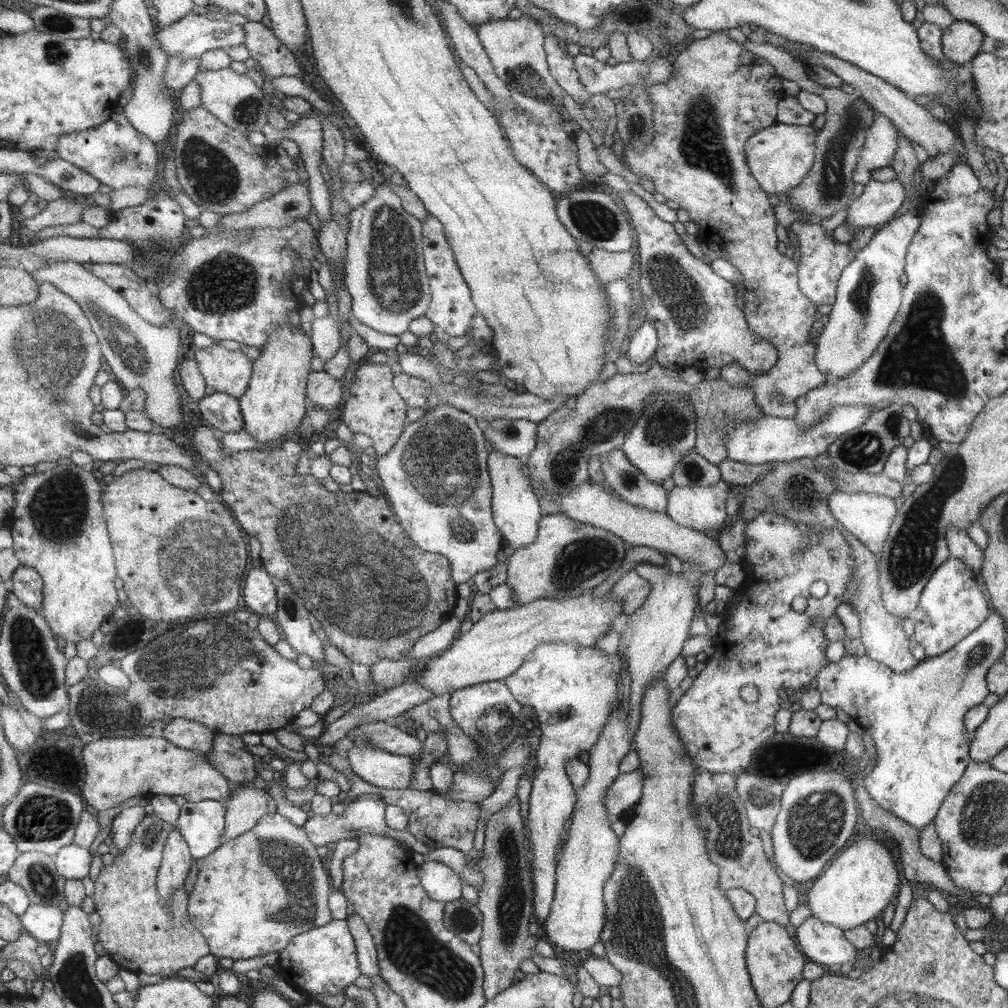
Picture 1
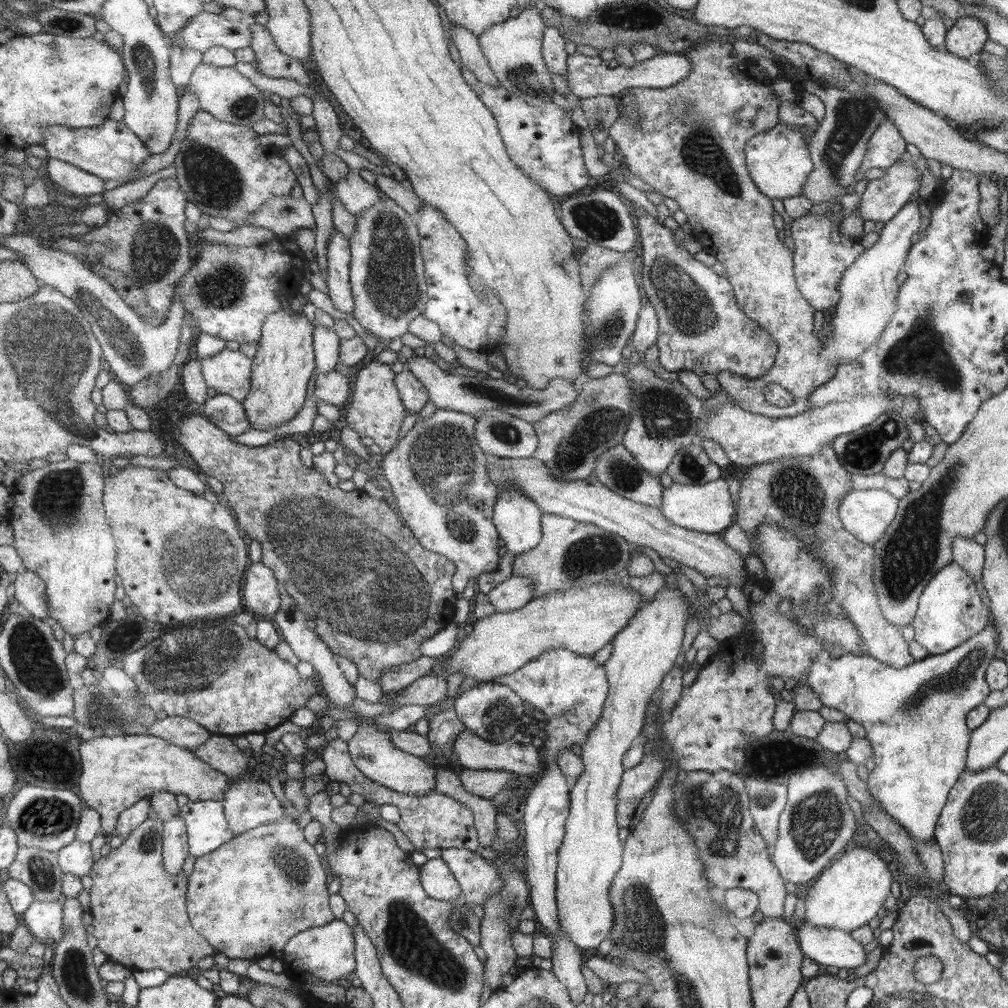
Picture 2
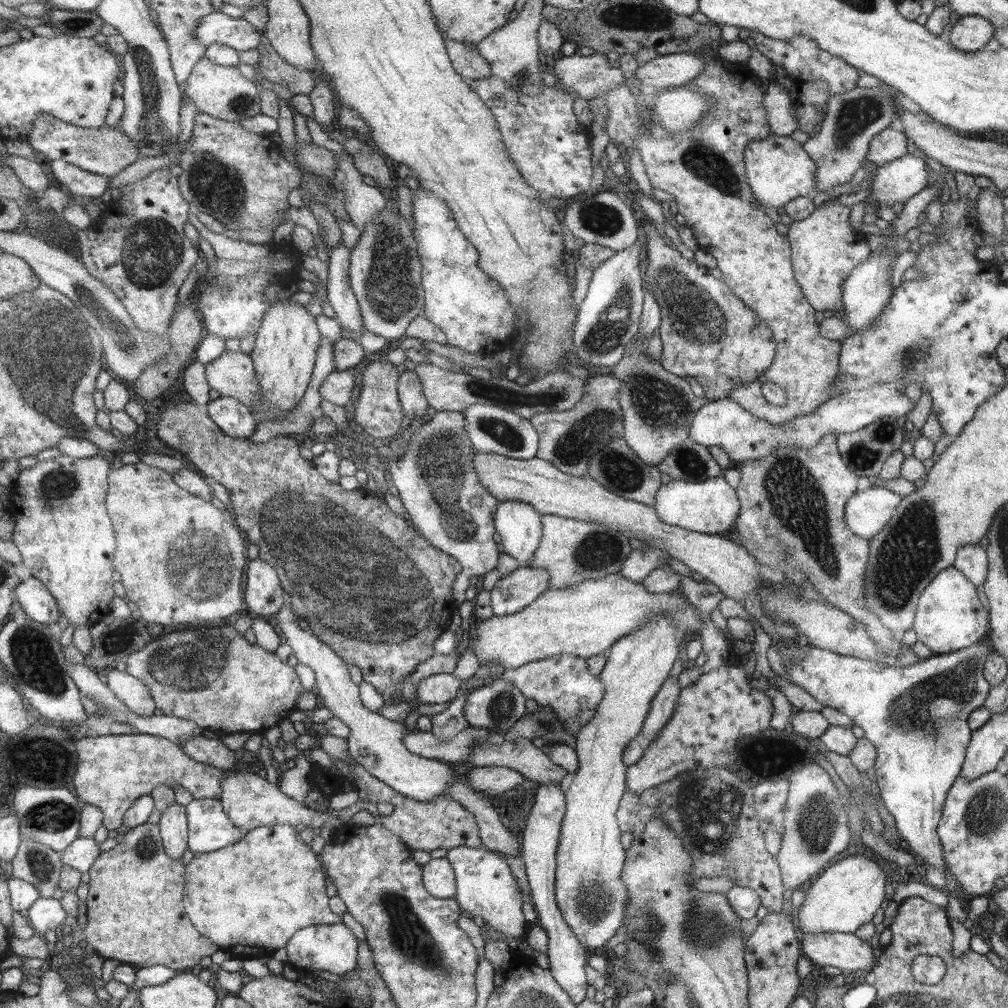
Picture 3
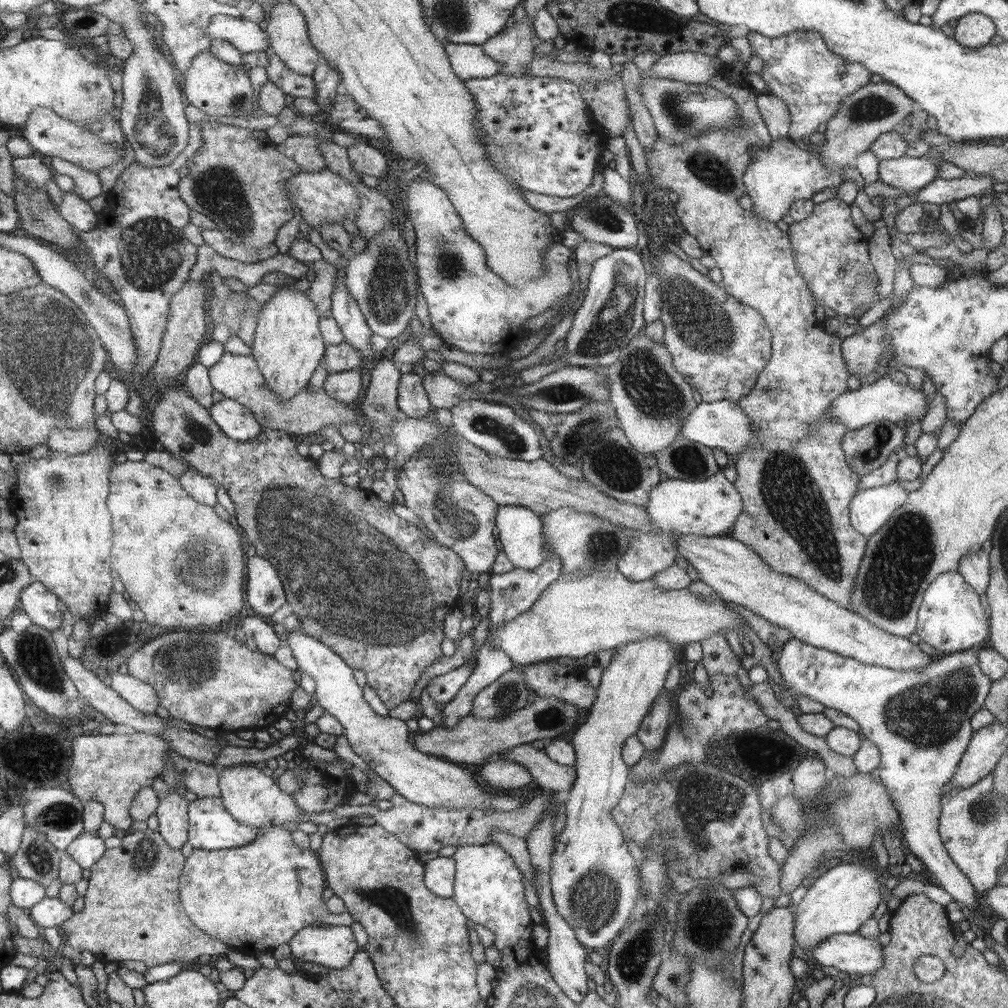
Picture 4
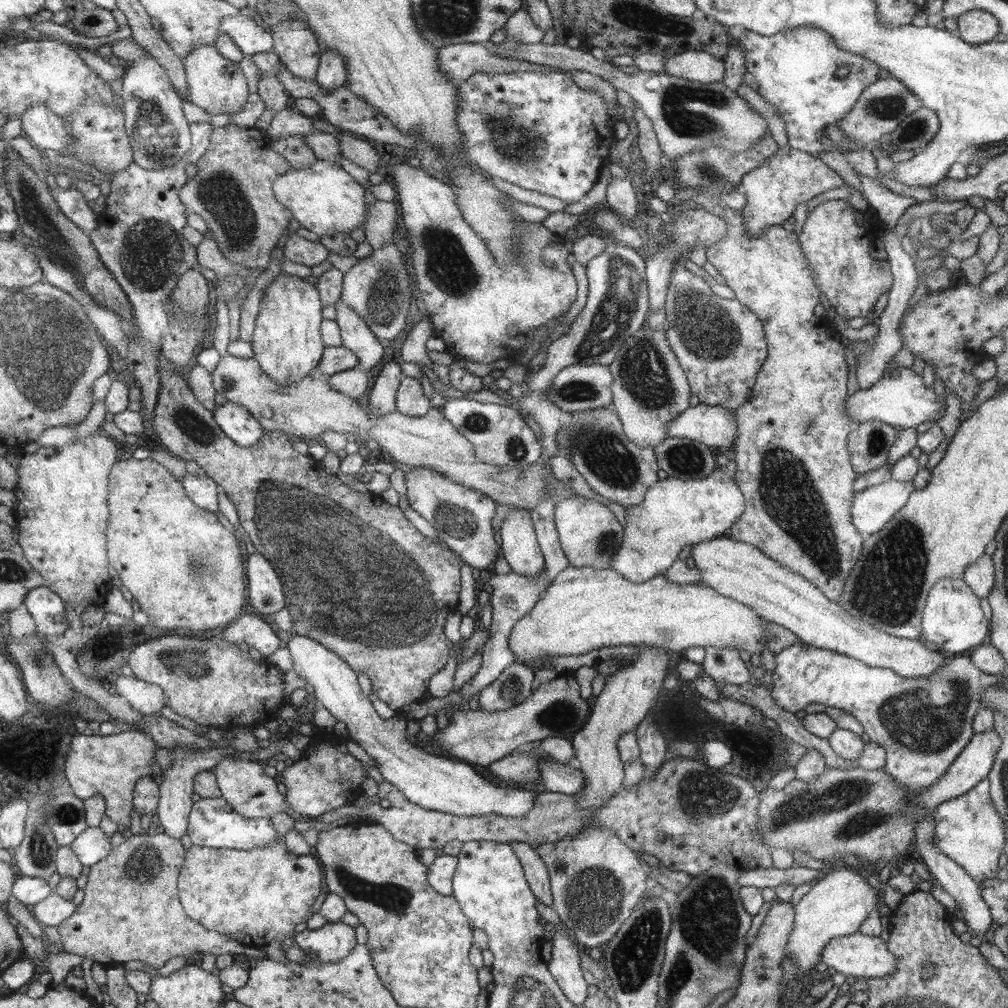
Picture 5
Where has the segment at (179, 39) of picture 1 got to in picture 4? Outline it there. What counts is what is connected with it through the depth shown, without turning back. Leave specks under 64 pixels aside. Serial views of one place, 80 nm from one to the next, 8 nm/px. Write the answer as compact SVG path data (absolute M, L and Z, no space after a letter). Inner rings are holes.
M215 15L206 28L213 38L227 40L242 53L263 52L271 44L269 33L259 27L259 23L227 15Z

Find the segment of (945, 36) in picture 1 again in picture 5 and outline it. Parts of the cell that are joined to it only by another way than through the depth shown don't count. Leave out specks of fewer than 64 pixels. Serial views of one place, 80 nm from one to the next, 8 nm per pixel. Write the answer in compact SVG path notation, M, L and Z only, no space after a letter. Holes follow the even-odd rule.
M974 10L956 17L956 33L967 44L989 42L1000 32L998 21L989 12Z

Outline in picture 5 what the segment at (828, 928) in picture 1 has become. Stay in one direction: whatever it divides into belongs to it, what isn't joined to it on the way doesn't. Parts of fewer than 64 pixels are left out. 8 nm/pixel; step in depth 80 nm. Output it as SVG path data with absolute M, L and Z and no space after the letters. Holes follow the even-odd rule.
M855 932L853 935L831 939L819 962L831 966L844 976L876 980L894 971L897 958L879 937Z

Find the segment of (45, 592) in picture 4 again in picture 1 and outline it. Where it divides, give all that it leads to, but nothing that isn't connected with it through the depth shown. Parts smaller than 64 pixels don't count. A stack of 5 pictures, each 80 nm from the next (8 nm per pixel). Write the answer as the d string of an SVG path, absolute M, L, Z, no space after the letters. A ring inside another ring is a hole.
M21 565L13 575L14 580L14 593L23 601L23 605L37 609L41 611L43 599L44 599L44 584L45 580L39 574L38 570L35 570L32 566Z

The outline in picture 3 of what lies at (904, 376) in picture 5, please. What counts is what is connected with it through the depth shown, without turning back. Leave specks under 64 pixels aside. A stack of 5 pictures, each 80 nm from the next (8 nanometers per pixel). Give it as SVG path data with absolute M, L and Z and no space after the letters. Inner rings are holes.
M885 382L874 384L863 390L837 394L819 404L809 415L798 416L790 423L769 424L766 420L753 416L736 401L728 398L708 401L695 413L690 426L689 438L704 447L717 447L733 462L757 460L774 452L776 448L813 448L824 434L849 434L861 430L867 424L882 416L904 417L913 407L904 393Z

